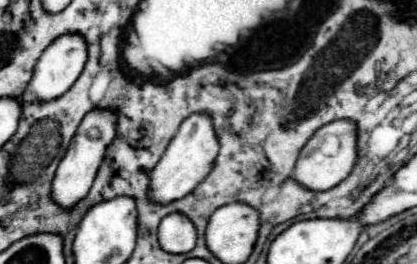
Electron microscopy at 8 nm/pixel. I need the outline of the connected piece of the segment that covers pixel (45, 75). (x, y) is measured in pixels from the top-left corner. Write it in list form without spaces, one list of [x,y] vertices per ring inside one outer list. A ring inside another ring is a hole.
[[[62,34],[62,38],[56,38],[40,56],[34,76],[26,86],[26,98],[34,102],[44,102],[44,100],[62,96],[84,70],[86,58],[88,58],[88,50],[86,50],[86,40],[82,38],[82,34]]]

